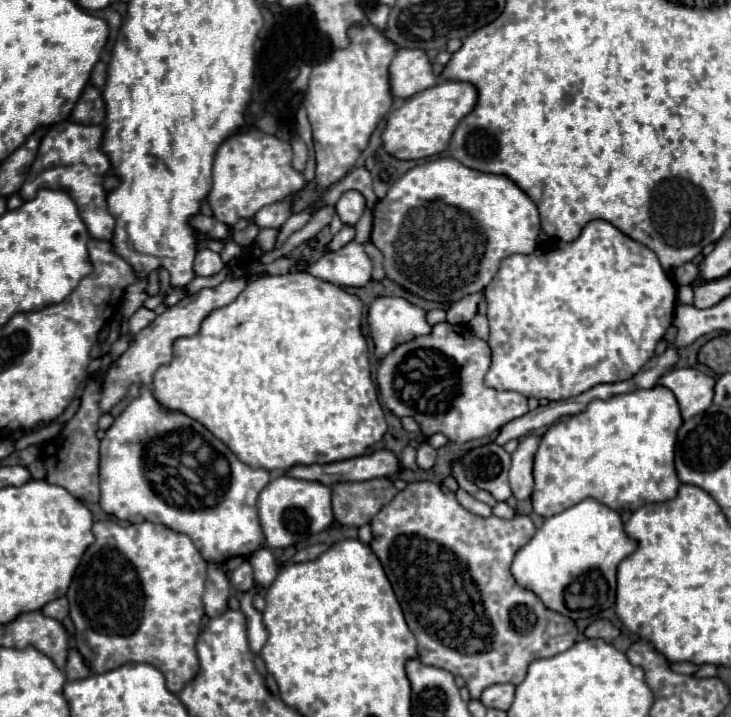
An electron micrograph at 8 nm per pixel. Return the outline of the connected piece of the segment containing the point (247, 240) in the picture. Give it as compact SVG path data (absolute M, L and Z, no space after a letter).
M251 218L251 220L249 220L249 226L247 226L245 230L239 230L239 232L233 234L233 240L235 240L237 244L241 244L241 246L247 246L247 244L251 244L251 242L255 240L257 232L259 232L259 226L257 226L255 220Z

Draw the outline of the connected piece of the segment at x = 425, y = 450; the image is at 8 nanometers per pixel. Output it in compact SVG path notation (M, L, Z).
M423 442L419 448L417 448L417 466L423 468L423 470L429 470L437 460L437 452L433 446L429 446L427 442Z

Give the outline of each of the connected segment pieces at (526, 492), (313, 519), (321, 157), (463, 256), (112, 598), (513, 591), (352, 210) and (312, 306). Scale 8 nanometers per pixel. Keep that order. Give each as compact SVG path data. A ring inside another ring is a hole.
M527 436L519 442L517 450L511 454L511 470L509 470L509 484L513 490L513 496L517 500L525 500L533 492L533 458L539 446L537 436Z
M275 476L259 494L259 522L265 532L267 548L287 548L299 538L313 536L333 522L329 506L329 488L321 482L305 482L291 476Z
M371 22L353 24L347 32L347 48L335 48L325 62L313 66L309 76L303 106L307 108L307 116L313 126L317 184L323 190L339 182L355 166L379 120L391 110L393 98L389 86L389 64L399 46L383 32L385 30L375 28Z
M435 158L413 166L389 188L383 198L383 212L381 200L375 204L371 242L383 252L383 266L393 282L421 298L453 304L467 294L481 292L497 272L501 258L509 254L531 254L537 246L539 232L537 206L511 178L467 168L455 158Z
M99 520L93 524L93 534L95 542L85 550L67 592L79 652L95 674L115 670L129 662L147 662L161 670L171 692L179 692L199 670L195 640L201 618L205 616L201 600L207 562L185 534L165 524L141 522L121 526L111 520Z
M411 482L403 492L399 492L395 498L393 498L393 502L389 502L387 506L383 506L379 512L377 512L377 516L373 518L373 552L377 554L377 558L379 558L379 554L381 554L381 564L383 564L383 568L385 568L385 574L387 574L387 578L389 578L389 582L391 582L391 586L393 586L393 590L395 590L395 596L399 598L399 604L401 604L401 608L403 608L403 614L405 614L405 620L407 620L407 626L409 626L409 630L415 634L415 638L417 638L417 644L419 644L419 660L423 662L423 664L429 664L429 666L437 666L437 668L445 668L445 670L449 670L453 676L461 676L463 680L465 680L465 686L469 688L469 692L471 692L471 698L479 698L481 696L481 692L487 688L487 686L493 686L493 684L499 684L499 682L511 682L511 684L521 684L523 682L523 678L525 678L525 674L527 674L527 666L533 662L533 660L537 660L537 658L551 658L551 656L555 656L555 654L561 654L561 652L565 652L569 646L573 646L575 644L575 638L577 638L577 628L575 628L575 624L573 624L573 620L571 618L565 618L563 614L559 614L559 612L553 612L553 610L549 610L541 600L539 600L539 596L535 596L531 590L527 590L527 588L521 588L515 580L513 580L513 576L511 576L511 560L513 560L513 556L515 556L515 552L523 546L523 544L527 544L531 538L533 538L533 534L535 534L535 524L533 524L533 520L529 518L529 516L517 516L517 518L513 518L513 520L503 520L503 518L497 518L497 516L489 516L489 518L481 518L481 516L475 516L475 514L471 514L469 510L465 510L459 502L457 502L457 498L455 498L455 494L453 492L447 492L447 490L443 490L439 484L435 484L435 482ZM549 622L565 622L565 624L569 624L569 634L565 634L565 636L555 636L553 638L553 646L551 646L551 638L547 638L547 636L543 636L545 634L545 628L547 628L547 624Z
M347 190L343 192L343 196L339 198L337 206L335 206L339 218L345 222L345 224L351 224L355 226L355 222L361 218L363 210L365 210L365 198L361 192L357 190Z
M293 272L283 276L261 276L247 284L247 288L237 296L235 302L229 306L213 310L201 324L201 330L195 336L179 338L173 344L173 360L167 366L161 366L155 372L153 378L153 394L157 394L157 400L167 410L181 410L183 414L189 414L193 420L207 426L207 430L217 436L221 442L233 450L233 454L245 462L251 468L265 468L265 470L291 470L291 466L311 466L311 464L329 464L339 462L345 458L355 458L365 454L369 446L379 442L387 430L383 408L377 400L377 388L371 382L369 376L369 354L367 354L367 342L361 334L361 312L363 304L357 296L345 292L339 286L333 286L329 282L321 282L319 278L313 278L309 272Z

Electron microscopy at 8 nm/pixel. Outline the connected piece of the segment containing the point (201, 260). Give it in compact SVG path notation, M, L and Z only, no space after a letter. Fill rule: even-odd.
M201 250L199 254L197 254L197 258L195 258L195 274L197 276L213 276L213 274L217 274L221 268L223 268L225 264L223 264L223 260L221 260L221 256L217 254L217 252L213 252L213 250Z

